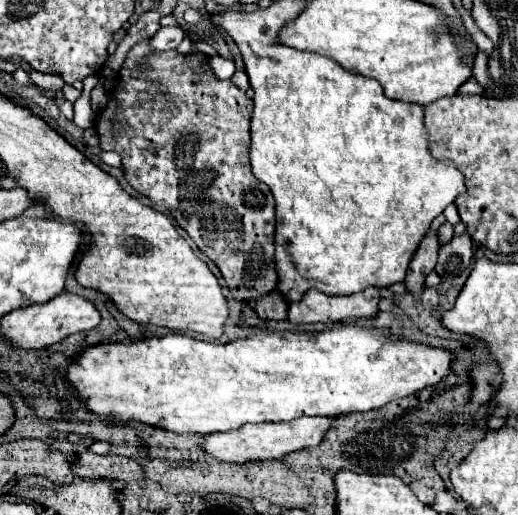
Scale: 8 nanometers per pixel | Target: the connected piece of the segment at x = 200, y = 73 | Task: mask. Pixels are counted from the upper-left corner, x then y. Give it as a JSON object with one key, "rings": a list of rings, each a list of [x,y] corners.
{"rings":[[[152,37],[142,39],[128,51],[122,69],[118,71],[118,83],[112,97],[98,113],[96,131],[100,147],[122,155],[126,181],[138,193],[170,211],[178,225],[194,239],[198,249],[218,265],[232,295],[236,299],[254,301],[278,285],[274,263],[274,197],[264,183],[254,179],[248,163],[250,115],[254,103],[230,79],[218,79],[204,53],[192,51],[184,55],[176,49],[154,51],[150,41]]]}

